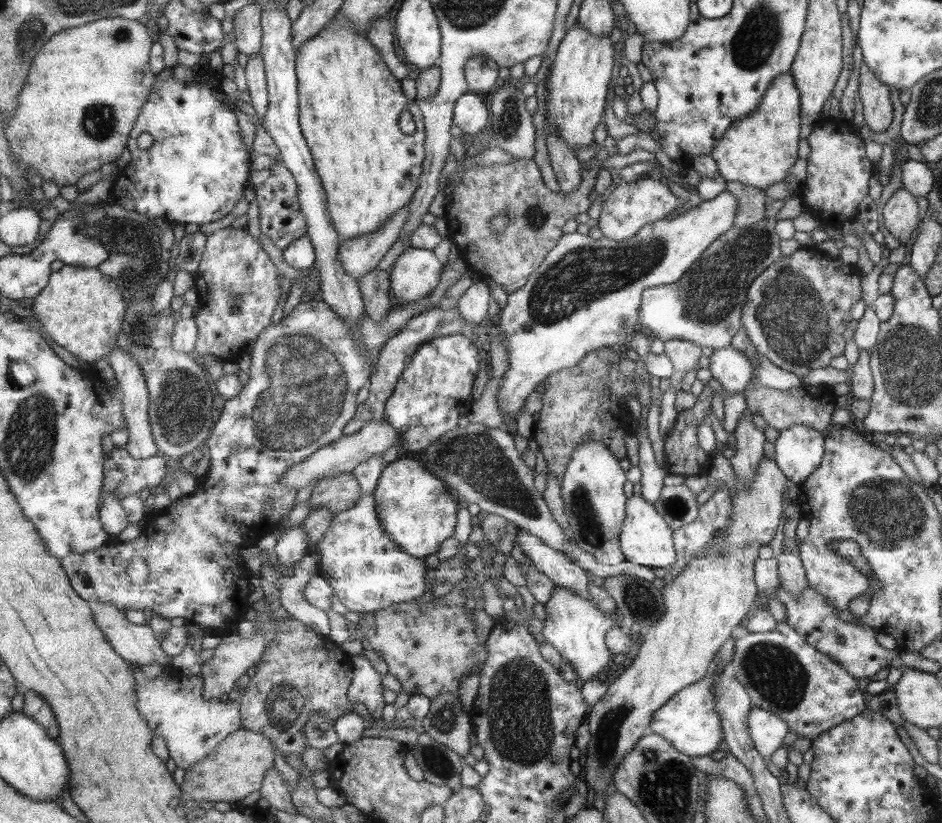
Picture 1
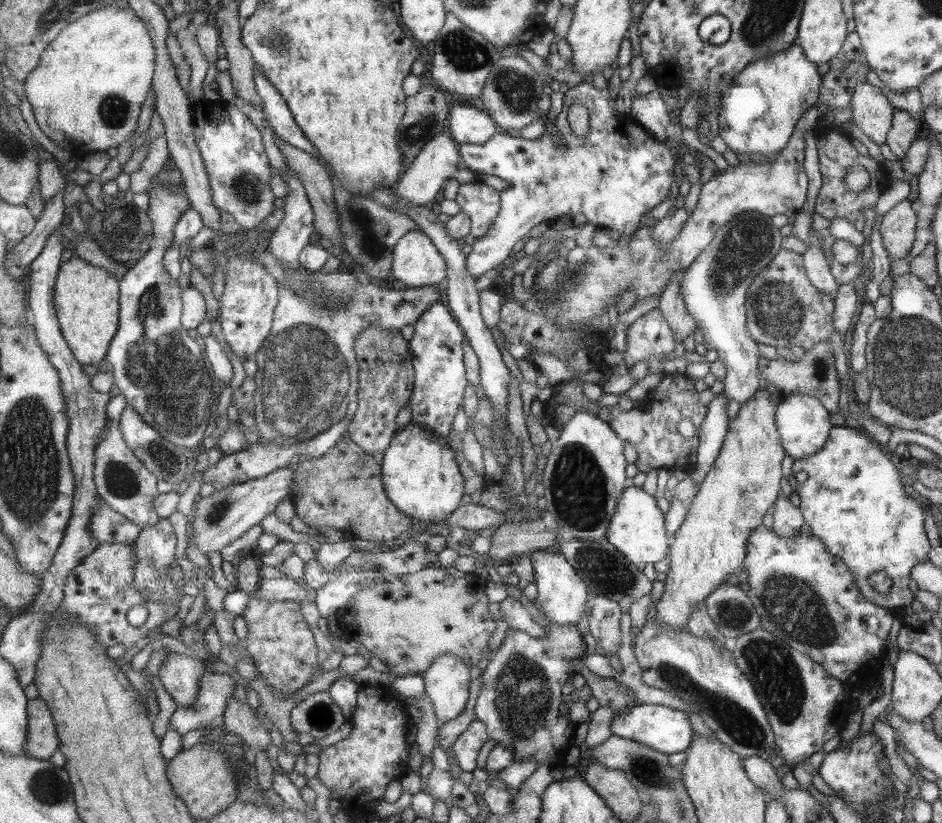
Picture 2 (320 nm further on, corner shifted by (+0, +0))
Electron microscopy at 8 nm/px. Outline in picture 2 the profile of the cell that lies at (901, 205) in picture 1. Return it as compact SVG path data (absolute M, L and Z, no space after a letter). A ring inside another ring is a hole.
M907 199L886 212L878 226L878 233L887 256L893 260L907 259L914 244L917 216Z

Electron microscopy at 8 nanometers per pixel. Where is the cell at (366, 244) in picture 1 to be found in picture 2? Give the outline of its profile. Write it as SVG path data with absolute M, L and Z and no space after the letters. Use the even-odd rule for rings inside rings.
M443 131L434 134L415 156L411 165L404 170L401 179L394 185L396 203L411 203L414 205L428 206L443 186L445 180L455 180L460 185L477 180L473 171L464 167L460 161L457 146L453 140L446 136Z

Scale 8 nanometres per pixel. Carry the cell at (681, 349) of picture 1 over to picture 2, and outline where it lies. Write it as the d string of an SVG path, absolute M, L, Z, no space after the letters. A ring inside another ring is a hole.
M679 269L668 278L668 283L659 294L657 307L671 329L676 343L681 343L681 340L689 334L693 334L696 328L695 319L687 312L680 293L680 284L684 274L685 270Z

